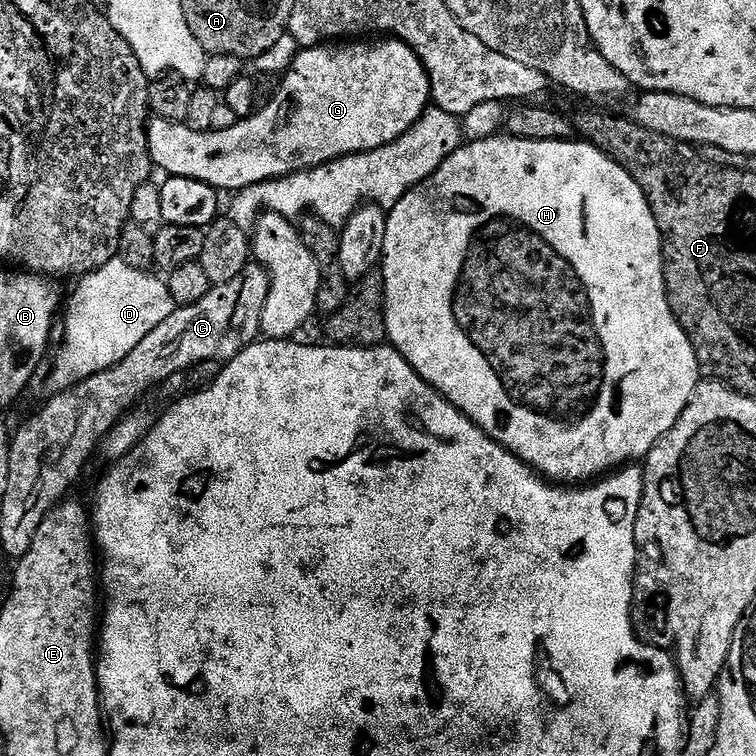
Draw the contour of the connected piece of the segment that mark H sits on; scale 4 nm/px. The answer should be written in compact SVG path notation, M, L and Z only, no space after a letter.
M507 134L493 136L491 140L473 140L465 143L430 178L426 178L418 186L410 189L388 212L386 222L386 238L384 239L384 255L382 271L384 274L384 321L388 331L387 343L410 362L410 366L436 392L441 392L453 406L466 418L470 418L487 436L494 438L506 450L513 452L524 464L529 464L533 472L539 474L545 481L555 482L561 486L576 486L581 482L592 482L603 478L633 462L640 462L647 457L648 452L664 435L678 422L682 410L690 402L694 390L700 385L702 373L700 363L696 361L694 346L690 338L682 330L682 326L674 318L670 310L668 293L662 290L662 241L660 231L654 226L652 211L644 191L630 178L628 171L618 162L614 162L606 154L602 154L593 144L571 140L517 140Z

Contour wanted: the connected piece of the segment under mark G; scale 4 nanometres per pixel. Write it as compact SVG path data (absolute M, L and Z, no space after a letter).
M376 38L371 42L325 42L312 48L300 48L297 53L288 73L283 73L277 92L251 116L237 120L230 130L195 132L186 122L153 119L148 125L148 153L153 165L168 176L194 178L206 182L211 188L235 194L252 184L305 172L307 168L328 164L340 156L378 150L402 138L402 134L406 134L406 130L410 130L430 106L432 87L418 54L409 44L395 38Z

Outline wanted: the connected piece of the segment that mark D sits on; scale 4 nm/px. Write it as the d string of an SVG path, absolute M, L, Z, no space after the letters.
M119 258L106 262L98 270L89 272L79 277L80 285L72 292L72 297L67 297L66 308L68 304L68 313L63 313L62 324L64 320L64 341L60 344L60 349L56 352L56 361L52 364L52 373L48 376L48 392L55 394L65 392L67 388L73 388L78 382L122 362L154 326L166 322L170 314L177 309L174 298L170 298L170 290L163 279L151 276L151 271L143 268L130 266Z

